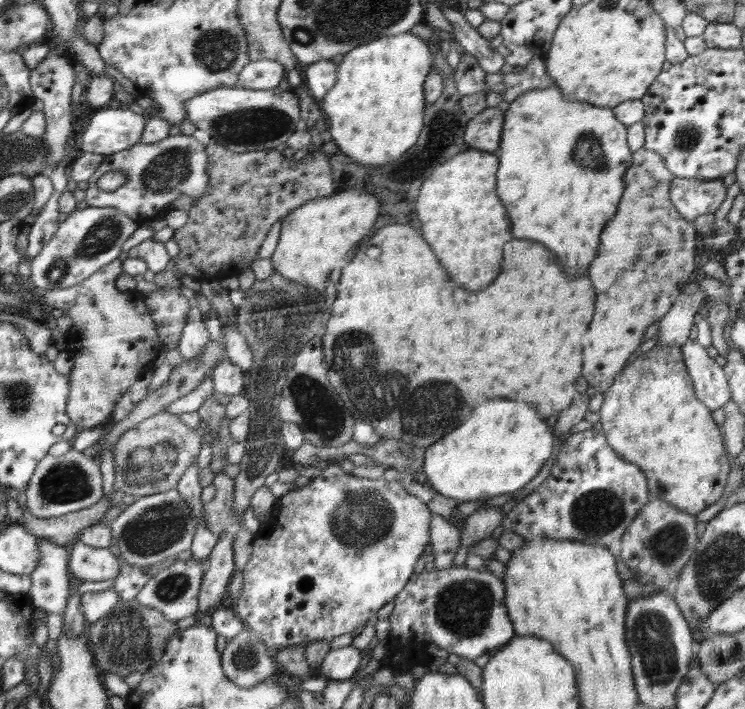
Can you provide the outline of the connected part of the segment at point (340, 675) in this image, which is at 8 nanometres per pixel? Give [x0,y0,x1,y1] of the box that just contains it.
[318,644,360,680]

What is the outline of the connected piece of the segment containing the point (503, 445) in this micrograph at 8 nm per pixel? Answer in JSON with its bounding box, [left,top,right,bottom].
[424,400,554,502]

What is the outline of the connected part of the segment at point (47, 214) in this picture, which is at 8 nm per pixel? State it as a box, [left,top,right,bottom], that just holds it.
[27,190,65,264]

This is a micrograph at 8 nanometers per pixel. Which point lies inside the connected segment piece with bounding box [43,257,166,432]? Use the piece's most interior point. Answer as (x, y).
(121, 341)

